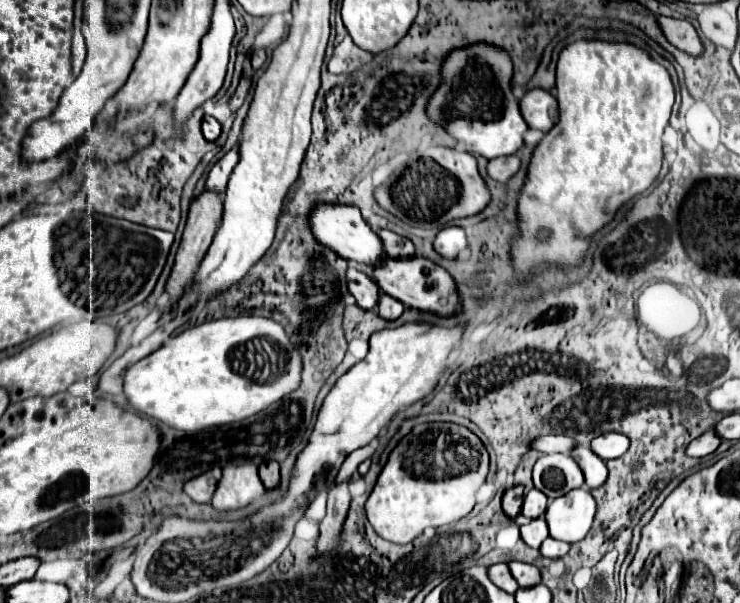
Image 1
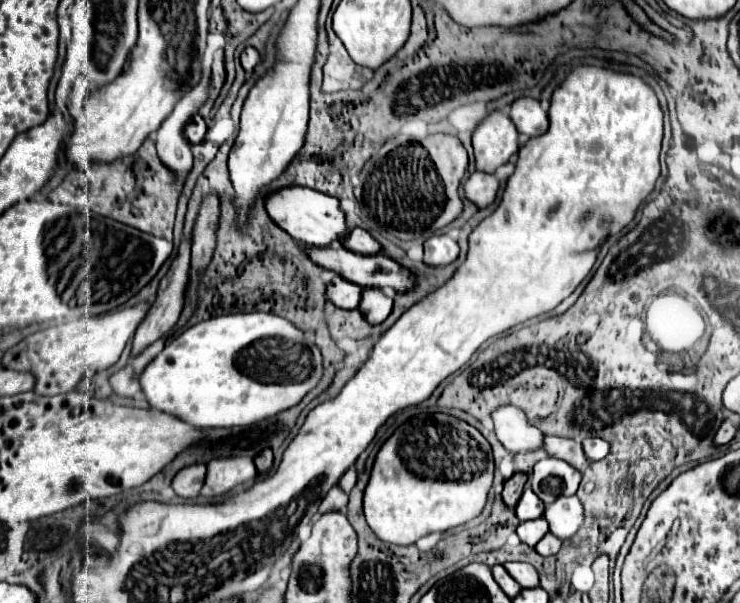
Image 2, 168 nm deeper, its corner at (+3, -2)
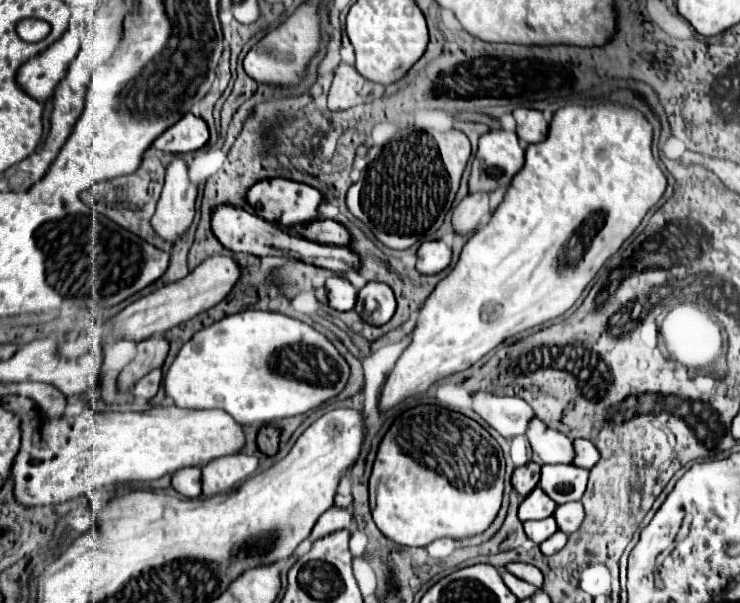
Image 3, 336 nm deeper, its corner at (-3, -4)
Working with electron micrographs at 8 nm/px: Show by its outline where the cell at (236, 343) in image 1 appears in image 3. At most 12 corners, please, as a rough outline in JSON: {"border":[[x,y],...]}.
{"border":[[242,311],[164,373],[176,407],[238,425],[306,413],[348,363],[310,325]]}

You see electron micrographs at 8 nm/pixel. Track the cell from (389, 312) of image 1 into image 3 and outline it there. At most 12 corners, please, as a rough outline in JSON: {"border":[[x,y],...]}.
{"border":[[370,281],[354,309],[380,327],[392,319],[396,299],[390,287]]}

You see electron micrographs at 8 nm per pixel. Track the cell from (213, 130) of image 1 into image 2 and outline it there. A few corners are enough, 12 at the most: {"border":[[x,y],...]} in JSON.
{"border":[[192,115],[192,123],[184,127],[184,135],[192,145],[206,135],[206,123],[200,115]]}

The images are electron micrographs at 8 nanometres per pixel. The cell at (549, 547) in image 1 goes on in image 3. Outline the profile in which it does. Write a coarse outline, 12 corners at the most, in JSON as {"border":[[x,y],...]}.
{"border":[[556,531],[540,545],[544,555],[554,555],[566,545],[566,535]]}

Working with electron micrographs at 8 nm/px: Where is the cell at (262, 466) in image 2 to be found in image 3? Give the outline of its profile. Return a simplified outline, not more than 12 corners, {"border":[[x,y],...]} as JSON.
{"border":[[274,427],[258,431],[262,455],[276,455],[278,435]]}

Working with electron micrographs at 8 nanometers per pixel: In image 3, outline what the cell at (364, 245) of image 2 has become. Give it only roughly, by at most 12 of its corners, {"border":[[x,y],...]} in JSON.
{"border":[[322,219],[310,229],[292,229],[310,241],[350,245],[352,233],[336,221]]}

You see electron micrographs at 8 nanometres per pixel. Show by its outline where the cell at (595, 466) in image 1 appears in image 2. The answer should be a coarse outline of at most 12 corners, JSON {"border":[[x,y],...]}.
{"border":[[544,437],[550,457],[582,469],[588,459],[582,445],[566,437]]}

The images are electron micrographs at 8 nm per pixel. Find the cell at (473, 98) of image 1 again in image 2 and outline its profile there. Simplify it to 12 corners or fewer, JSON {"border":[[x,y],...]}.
{"border":[[500,111],[472,135],[476,171],[494,173],[518,151],[518,131]]}

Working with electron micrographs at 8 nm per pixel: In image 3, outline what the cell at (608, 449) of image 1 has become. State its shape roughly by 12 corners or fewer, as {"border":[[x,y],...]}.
{"border":[[576,439],[574,465],[592,469],[598,459],[598,447],[588,439]]}

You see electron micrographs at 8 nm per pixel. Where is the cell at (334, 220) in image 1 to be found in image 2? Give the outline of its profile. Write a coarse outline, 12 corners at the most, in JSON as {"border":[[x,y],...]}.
{"border":[[284,187],[264,199],[270,219],[310,247],[348,233],[336,197]]}

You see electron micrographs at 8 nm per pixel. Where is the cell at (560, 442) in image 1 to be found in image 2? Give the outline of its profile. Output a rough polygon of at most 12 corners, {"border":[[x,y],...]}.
{"border":[[514,405],[492,413],[498,441],[512,453],[540,449],[542,431]]}

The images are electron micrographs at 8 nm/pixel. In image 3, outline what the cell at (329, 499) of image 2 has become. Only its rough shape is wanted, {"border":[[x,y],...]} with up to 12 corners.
{"border":[[332,505],[322,513],[310,541],[352,525],[348,507]]}

